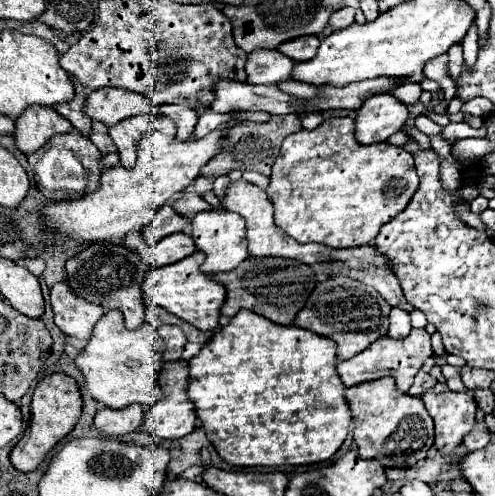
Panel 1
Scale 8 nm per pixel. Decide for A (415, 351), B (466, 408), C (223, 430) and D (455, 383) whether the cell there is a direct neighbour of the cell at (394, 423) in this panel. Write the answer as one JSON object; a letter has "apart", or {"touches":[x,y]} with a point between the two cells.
{"A":{"touches":[376,379]},"B":{"touches":[431,417]},"C":{"touches":[349,407]},"D":"apart"}

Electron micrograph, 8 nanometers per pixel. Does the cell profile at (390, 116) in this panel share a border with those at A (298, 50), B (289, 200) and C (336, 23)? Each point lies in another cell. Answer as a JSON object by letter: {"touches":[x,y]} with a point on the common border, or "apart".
{"A":"apart","B":{"touches":[362,143]},"C":"apart"}

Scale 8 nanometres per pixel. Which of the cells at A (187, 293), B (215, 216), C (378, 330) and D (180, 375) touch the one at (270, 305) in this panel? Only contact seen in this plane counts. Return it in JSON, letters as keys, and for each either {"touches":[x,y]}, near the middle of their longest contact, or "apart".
{"A":{"touches":[223,287]},"B":{"touches":[230,269]},"C":{"touches":[305,302]},"D":"apart"}

